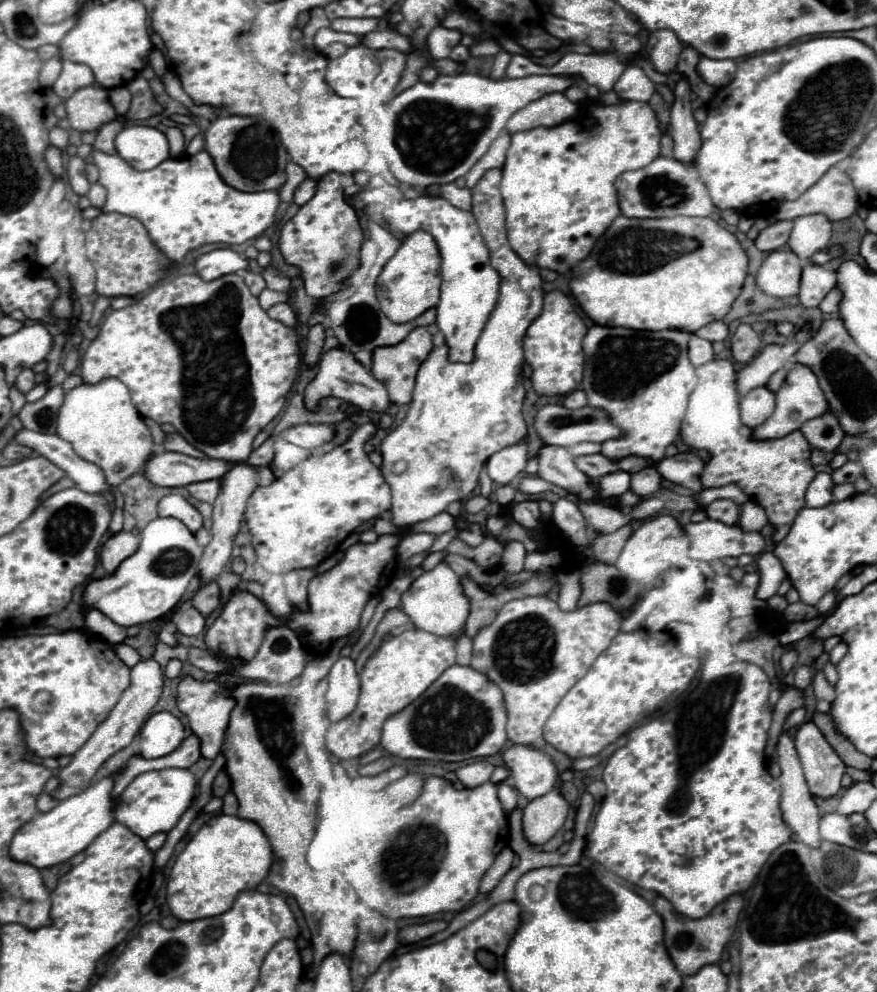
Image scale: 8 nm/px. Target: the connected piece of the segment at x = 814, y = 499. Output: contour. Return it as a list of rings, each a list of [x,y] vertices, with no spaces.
[[[817,473],[817,477],[809,483],[807,493],[805,493],[807,507],[825,507],[827,503],[831,503],[831,491],[833,491],[831,475]]]

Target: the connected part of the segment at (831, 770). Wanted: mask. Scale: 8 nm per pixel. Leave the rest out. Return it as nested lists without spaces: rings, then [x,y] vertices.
[[[813,721],[803,723],[797,729],[793,741],[811,795],[821,799],[835,797],[841,791],[841,777],[845,773],[845,763],[827,743],[819,727],[815,727]]]

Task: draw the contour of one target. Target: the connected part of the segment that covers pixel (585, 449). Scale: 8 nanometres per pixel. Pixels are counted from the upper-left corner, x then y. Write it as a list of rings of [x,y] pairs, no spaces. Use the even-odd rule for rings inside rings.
[[[579,443],[579,445],[571,447],[569,451],[571,451],[571,455],[575,455],[575,457],[583,457],[583,455],[601,453],[601,445],[599,445],[599,443]]]

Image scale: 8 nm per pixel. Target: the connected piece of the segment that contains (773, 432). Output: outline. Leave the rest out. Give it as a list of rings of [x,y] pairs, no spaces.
[[[789,361],[789,375],[787,375],[787,381],[783,383],[783,387],[777,391],[777,407],[775,407],[775,413],[771,415],[771,419],[767,419],[767,423],[759,425],[757,429],[753,429],[751,437],[755,441],[767,441],[767,439],[781,439],[781,437],[787,437],[789,433],[801,429],[801,425],[807,421],[807,419],[815,419],[823,413],[829,411],[829,403],[815,379],[815,373],[809,369],[809,367],[803,367],[795,361]]]

